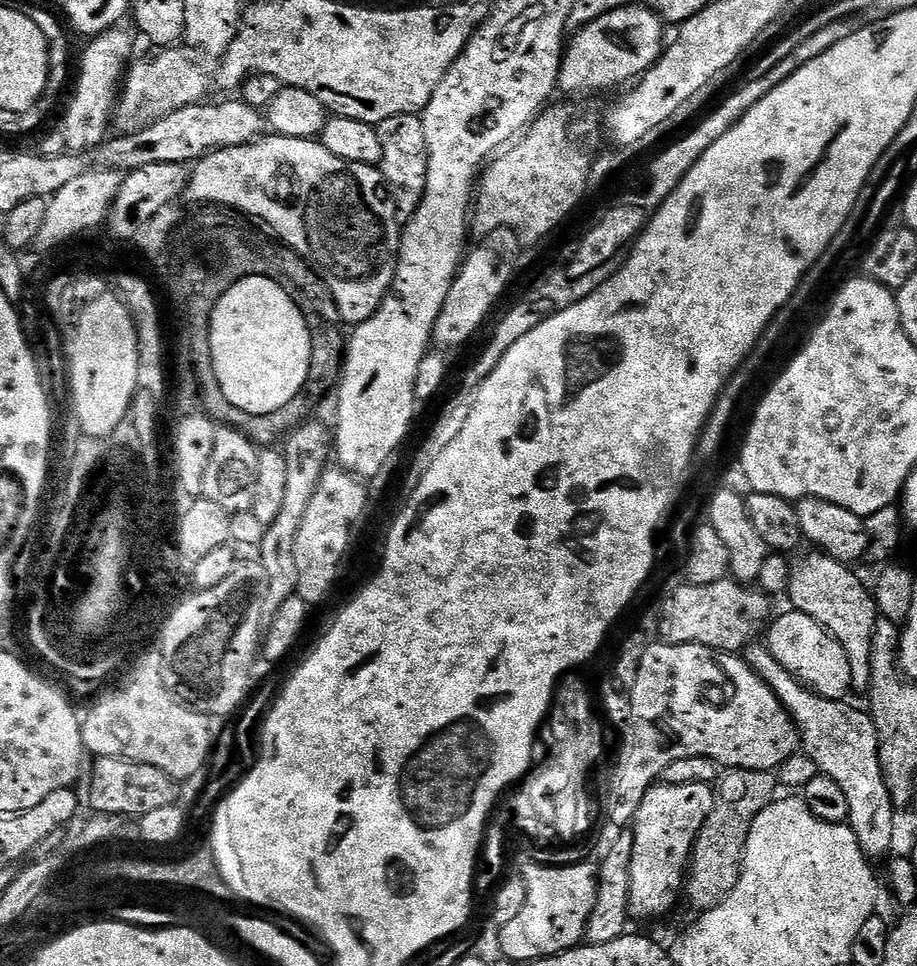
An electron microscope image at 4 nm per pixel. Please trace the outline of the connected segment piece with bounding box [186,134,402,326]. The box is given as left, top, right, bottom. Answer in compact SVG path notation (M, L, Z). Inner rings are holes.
M268 134L250 144L218 148L201 156L191 169L186 196L196 204L204 204L200 206L223 206L265 220L283 243L311 264L339 306L345 325L366 322L380 308L396 273L402 224L379 167L346 162L330 154L316 138L303 140Z

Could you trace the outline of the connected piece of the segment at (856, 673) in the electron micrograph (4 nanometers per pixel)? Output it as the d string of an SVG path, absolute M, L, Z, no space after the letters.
M812 550L809 553L809 556L802 557L797 564L795 562L791 565L788 573L786 596L792 599L791 607L795 611L814 618L814 622L821 624L839 642L842 650L846 650L846 659L850 662L850 678L852 679L853 689L867 689L870 682L870 638L874 634L874 622L878 615L873 593L870 591L869 585L867 588L852 573L853 569L849 565L825 556L819 550Z

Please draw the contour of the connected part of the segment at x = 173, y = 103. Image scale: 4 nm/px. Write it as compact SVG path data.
M168 46L149 60L131 61L122 81L122 91L114 113L114 124L121 133L141 132L174 110L199 104L208 92L208 72L196 61L197 53L188 46Z

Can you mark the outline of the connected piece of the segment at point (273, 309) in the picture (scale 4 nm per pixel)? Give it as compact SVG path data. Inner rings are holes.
M248 276L244 280L237 282L230 290L226 290L226 294L216 303L216 309L212 312L212 327L209 328L209 348L212 349L211 360L213 362L214 374L217 375L218 384L222 388L223 393L226 394L226 398L234 406L238 406L239 410L244 410L248 414L270 414L270 410L279 410L281 406L286 406L286 402L290 402L290 398L294 398L294 394L298 394L298 390L302 390L310 370L311 345L310 330L302 318L300 307L288 297L286 290L281 284L276 284L265 276Z

